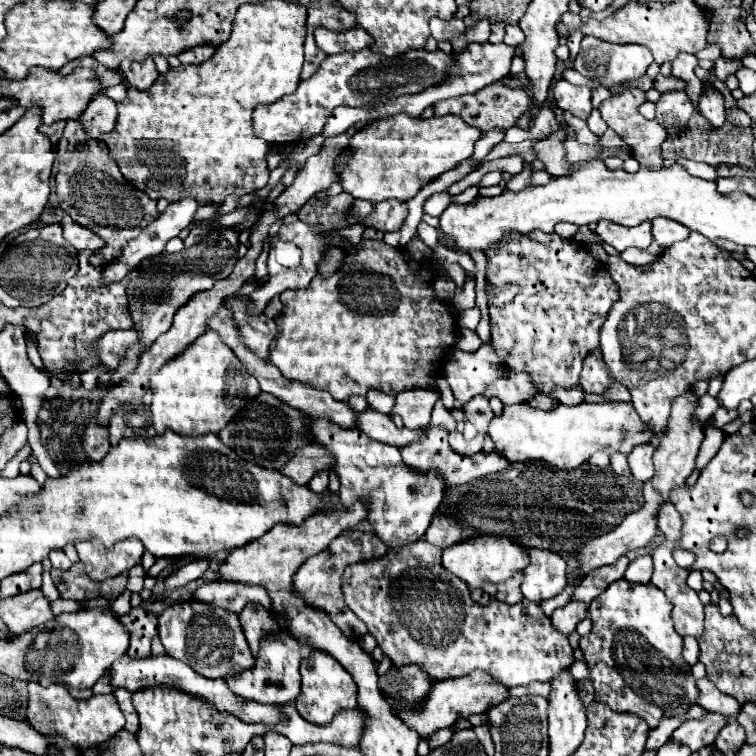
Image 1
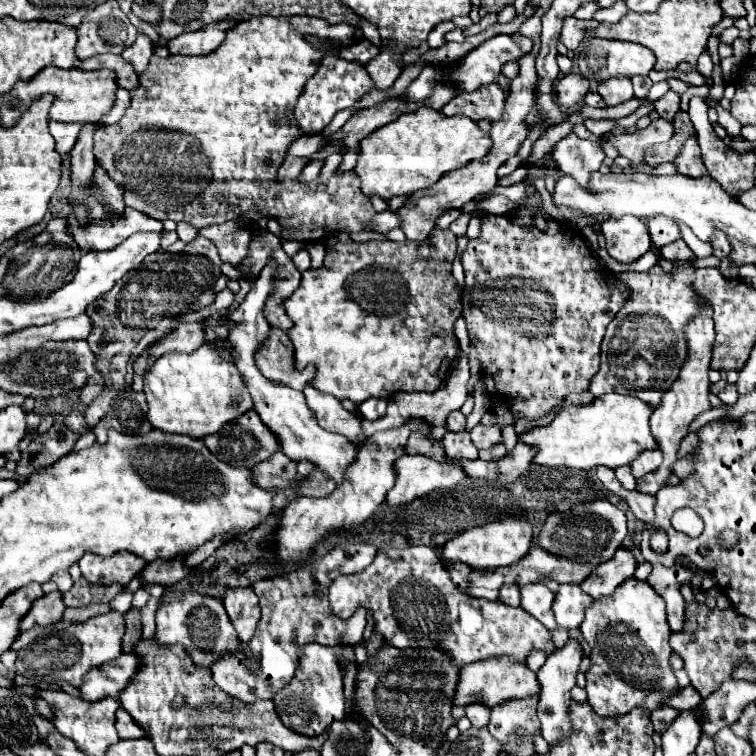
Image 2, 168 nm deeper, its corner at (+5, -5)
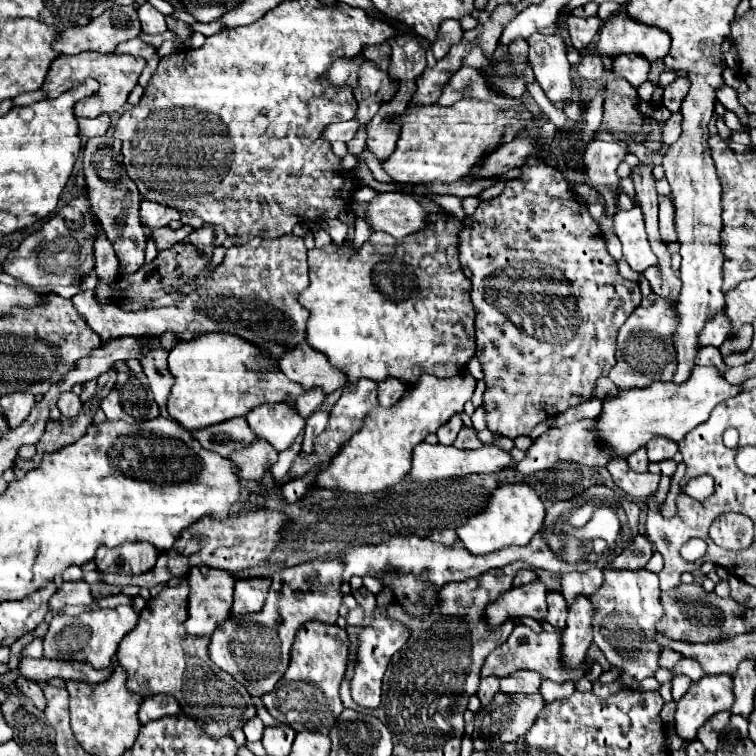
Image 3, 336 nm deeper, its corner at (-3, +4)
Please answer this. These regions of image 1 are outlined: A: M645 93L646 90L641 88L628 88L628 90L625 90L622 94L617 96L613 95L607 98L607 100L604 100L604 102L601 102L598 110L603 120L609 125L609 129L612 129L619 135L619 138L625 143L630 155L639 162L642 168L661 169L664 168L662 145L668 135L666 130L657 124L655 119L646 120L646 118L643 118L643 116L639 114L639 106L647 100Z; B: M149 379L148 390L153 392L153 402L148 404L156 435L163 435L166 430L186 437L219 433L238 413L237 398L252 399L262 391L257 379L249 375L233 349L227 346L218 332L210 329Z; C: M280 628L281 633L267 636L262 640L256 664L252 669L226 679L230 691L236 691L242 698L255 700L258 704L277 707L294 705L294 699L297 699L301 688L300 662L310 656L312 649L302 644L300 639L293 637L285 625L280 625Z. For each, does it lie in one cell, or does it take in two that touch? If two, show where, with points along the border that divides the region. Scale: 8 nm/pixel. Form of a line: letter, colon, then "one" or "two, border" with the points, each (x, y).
A: one
B: one
C: one

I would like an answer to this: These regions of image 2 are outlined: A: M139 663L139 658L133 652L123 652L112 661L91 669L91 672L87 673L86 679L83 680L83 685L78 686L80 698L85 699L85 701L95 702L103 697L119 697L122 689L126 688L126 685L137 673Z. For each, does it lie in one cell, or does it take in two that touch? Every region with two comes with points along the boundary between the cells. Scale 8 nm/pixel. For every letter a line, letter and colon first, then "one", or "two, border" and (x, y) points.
A: one

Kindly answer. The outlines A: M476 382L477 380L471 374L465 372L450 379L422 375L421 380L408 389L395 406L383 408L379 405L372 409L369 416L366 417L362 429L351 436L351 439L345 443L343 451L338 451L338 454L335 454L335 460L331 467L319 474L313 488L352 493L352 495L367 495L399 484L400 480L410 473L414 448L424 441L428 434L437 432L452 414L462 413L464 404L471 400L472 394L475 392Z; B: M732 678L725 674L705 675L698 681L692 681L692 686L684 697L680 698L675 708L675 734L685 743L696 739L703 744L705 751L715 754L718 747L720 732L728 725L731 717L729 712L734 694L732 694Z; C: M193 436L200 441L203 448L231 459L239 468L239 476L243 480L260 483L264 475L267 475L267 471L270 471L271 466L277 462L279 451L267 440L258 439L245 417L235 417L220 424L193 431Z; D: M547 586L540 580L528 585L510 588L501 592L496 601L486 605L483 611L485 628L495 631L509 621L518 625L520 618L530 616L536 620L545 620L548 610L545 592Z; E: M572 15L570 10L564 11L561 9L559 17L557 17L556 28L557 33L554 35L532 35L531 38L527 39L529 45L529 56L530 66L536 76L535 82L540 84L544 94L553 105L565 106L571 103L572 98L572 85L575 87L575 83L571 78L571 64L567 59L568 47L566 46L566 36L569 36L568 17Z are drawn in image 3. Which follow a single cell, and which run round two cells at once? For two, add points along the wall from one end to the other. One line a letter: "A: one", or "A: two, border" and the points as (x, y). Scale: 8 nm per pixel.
A: one
B: two, border (728, 711), (718, 711), (697, 732), (697, 738)
C: two, border (257, 439), (238, 451), (234, 451), (229, 457)
D: one
E: one

